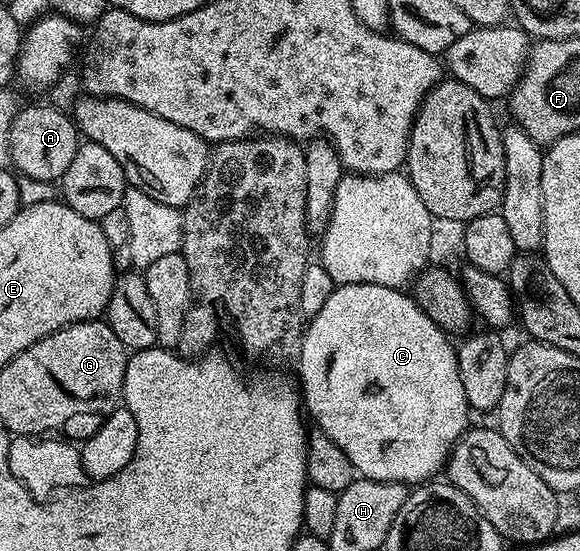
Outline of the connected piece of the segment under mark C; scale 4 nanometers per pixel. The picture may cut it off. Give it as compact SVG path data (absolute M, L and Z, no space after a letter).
M354 283L353 285L336 285L333 293L320 305L316 314L311 314L307 322L304 335L300 338L300 385L302 390L302 405L307 416L316 420L315 428L325 433L342 451L346 451L346 459L356 468L357 474L365 481L393 481L409 487L415 487L421 483L428 483L437 476L436 473L445 468L447 459L452 453L452 448L457 441L464 436L469 428L468 416L470 410L466 391L462 391L462 375L458 375L458 359L456 358L457 346L453 338L426 315L423 306L419 304L415 296L409 295L404 289L391 289L374 283Z

